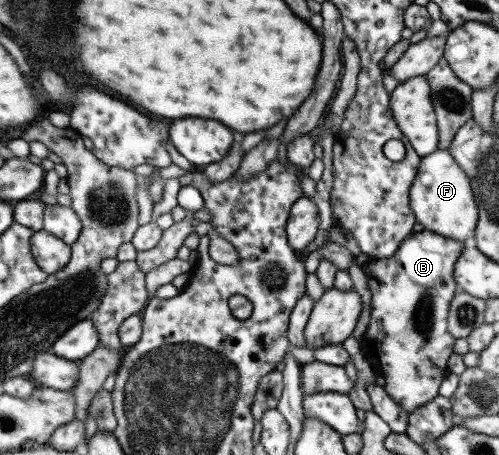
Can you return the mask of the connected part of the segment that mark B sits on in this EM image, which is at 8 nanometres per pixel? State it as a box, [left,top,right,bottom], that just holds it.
[362,230,466,414]

